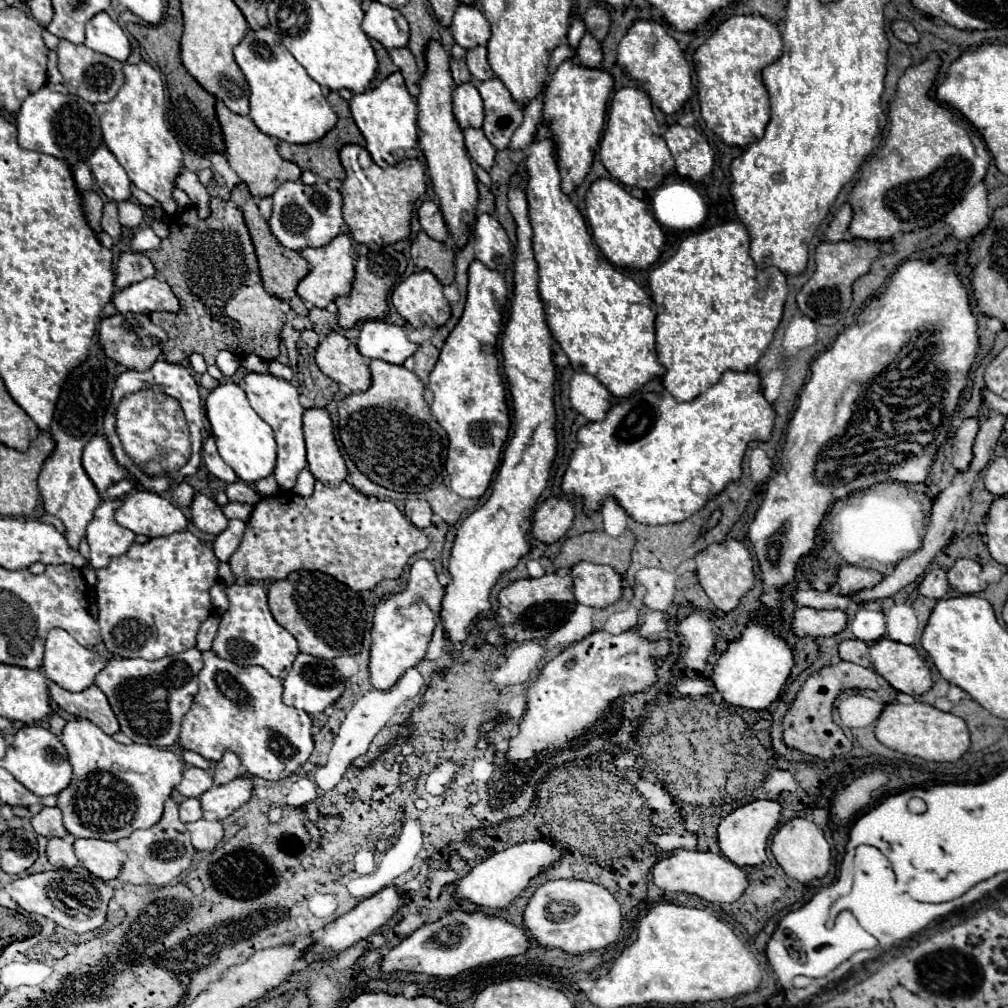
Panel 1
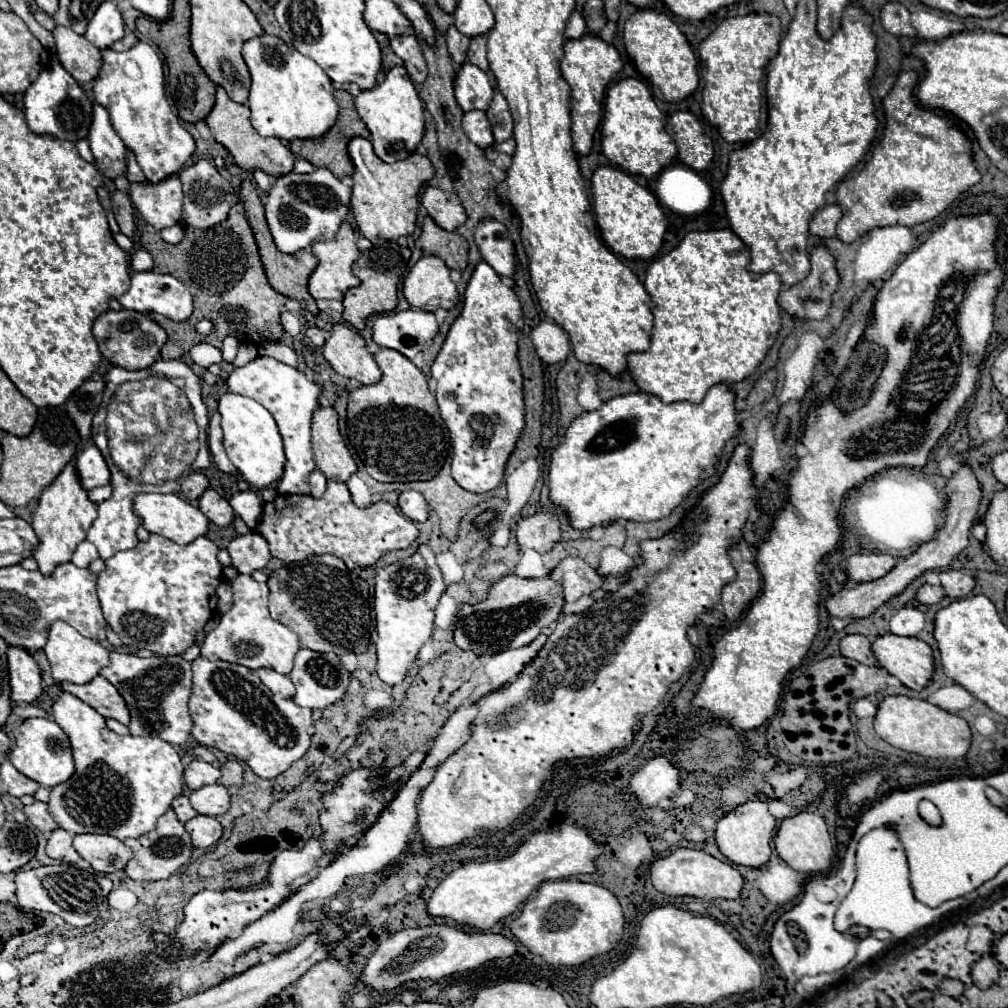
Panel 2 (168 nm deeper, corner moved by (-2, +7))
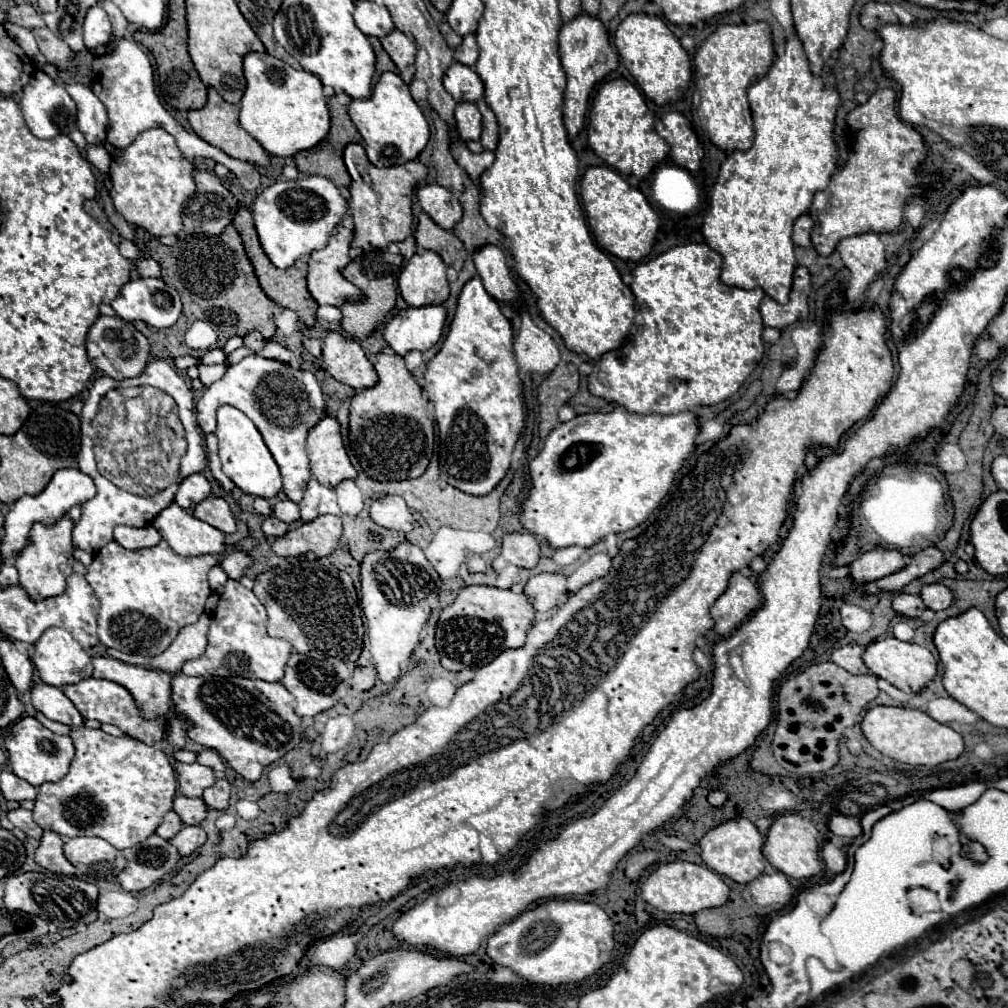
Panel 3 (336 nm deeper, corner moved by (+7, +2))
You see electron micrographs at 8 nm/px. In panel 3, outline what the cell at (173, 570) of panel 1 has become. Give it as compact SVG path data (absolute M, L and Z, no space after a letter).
M117 541L107 543L93 557L85 575L101 603L97 617L99 641L123 653L161 655L185 625L197 623L203 615L205 601L211 595L207 571L215 563L213 555L177 555L165 541L137 551L127 551Z

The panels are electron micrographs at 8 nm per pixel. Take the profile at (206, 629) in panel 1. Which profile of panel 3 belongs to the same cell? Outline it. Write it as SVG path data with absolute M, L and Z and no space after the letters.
M49 627L35 643L33 665L43 683L53 687L79 683L93 673L89 653L61 627Z

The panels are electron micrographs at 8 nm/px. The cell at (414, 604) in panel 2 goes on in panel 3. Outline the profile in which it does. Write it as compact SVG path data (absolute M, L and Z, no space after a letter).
M401 543L393 551L367 553L361 563L361 607L367 617L367 633L377 675L383 683L393 683L401 665L411 657L419 643L419 633L435 607L439 575L413 543Z

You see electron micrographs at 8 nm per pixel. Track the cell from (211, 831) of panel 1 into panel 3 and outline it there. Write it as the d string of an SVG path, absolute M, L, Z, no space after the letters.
M183 825L183 829L171 839L181 855L191 855L207 841L207 833L199 825Z

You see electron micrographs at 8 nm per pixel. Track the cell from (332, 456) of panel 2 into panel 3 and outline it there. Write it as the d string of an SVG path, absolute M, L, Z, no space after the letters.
M325 415L309 429L307 455L311 461L311 475L329 489L345 479L357 477L357 471L345 453L335 417Z

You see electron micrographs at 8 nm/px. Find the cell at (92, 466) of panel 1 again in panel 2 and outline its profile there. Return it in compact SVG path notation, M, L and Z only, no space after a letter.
M86 444L84 450L76 456L76 474L84 490L100 488L110 482L110 472L108 466L100 454L100 450L94 444Z

